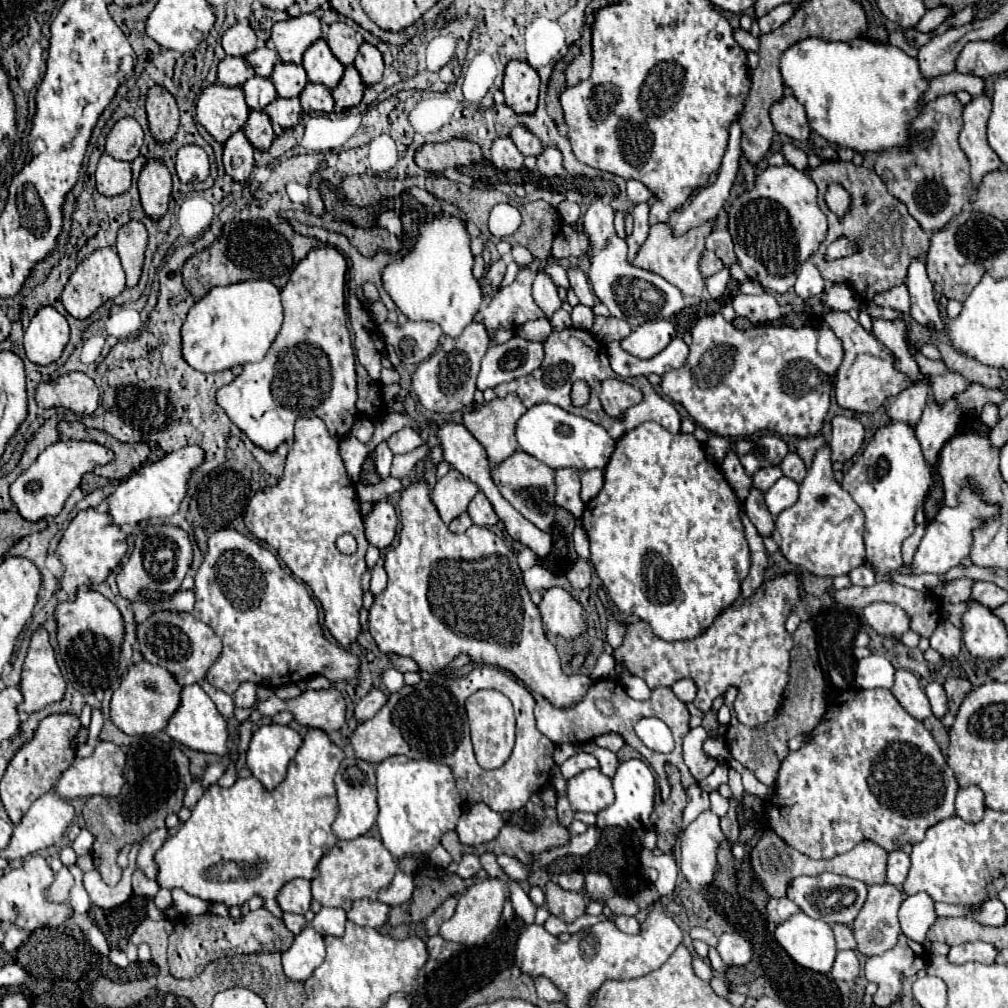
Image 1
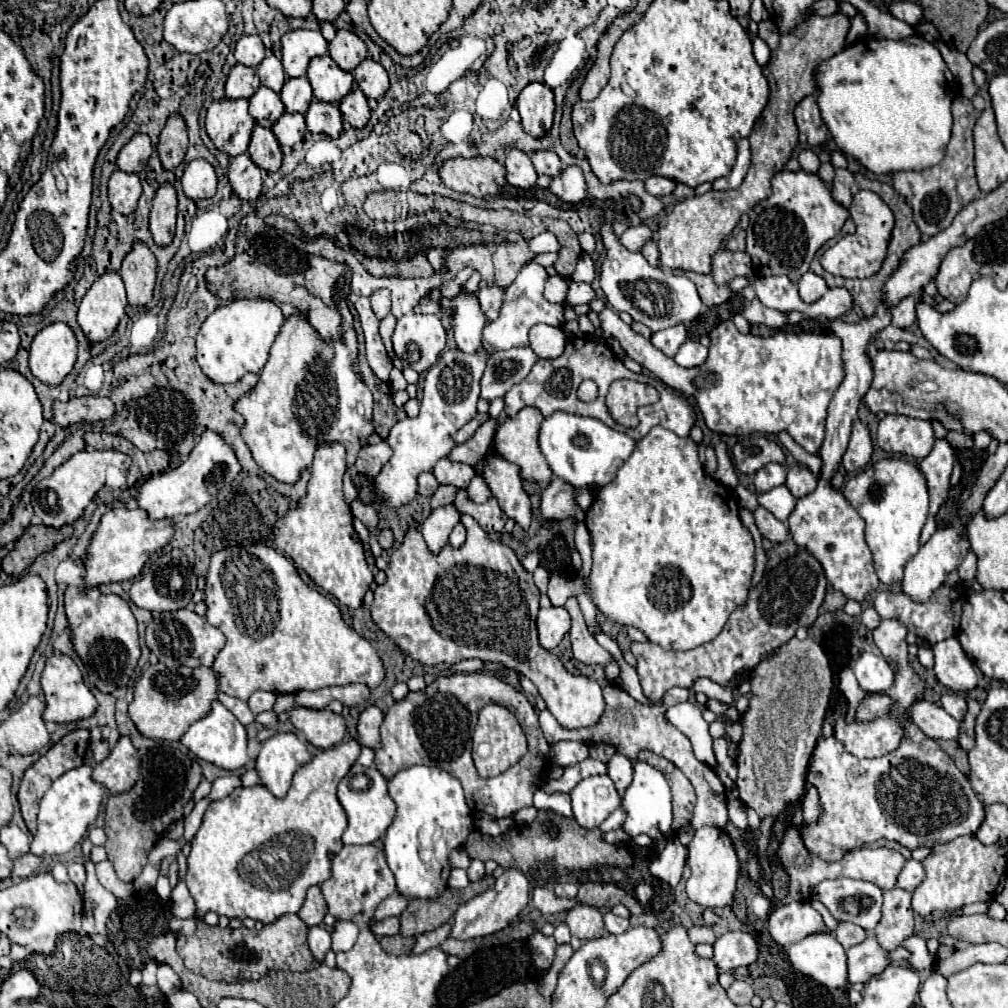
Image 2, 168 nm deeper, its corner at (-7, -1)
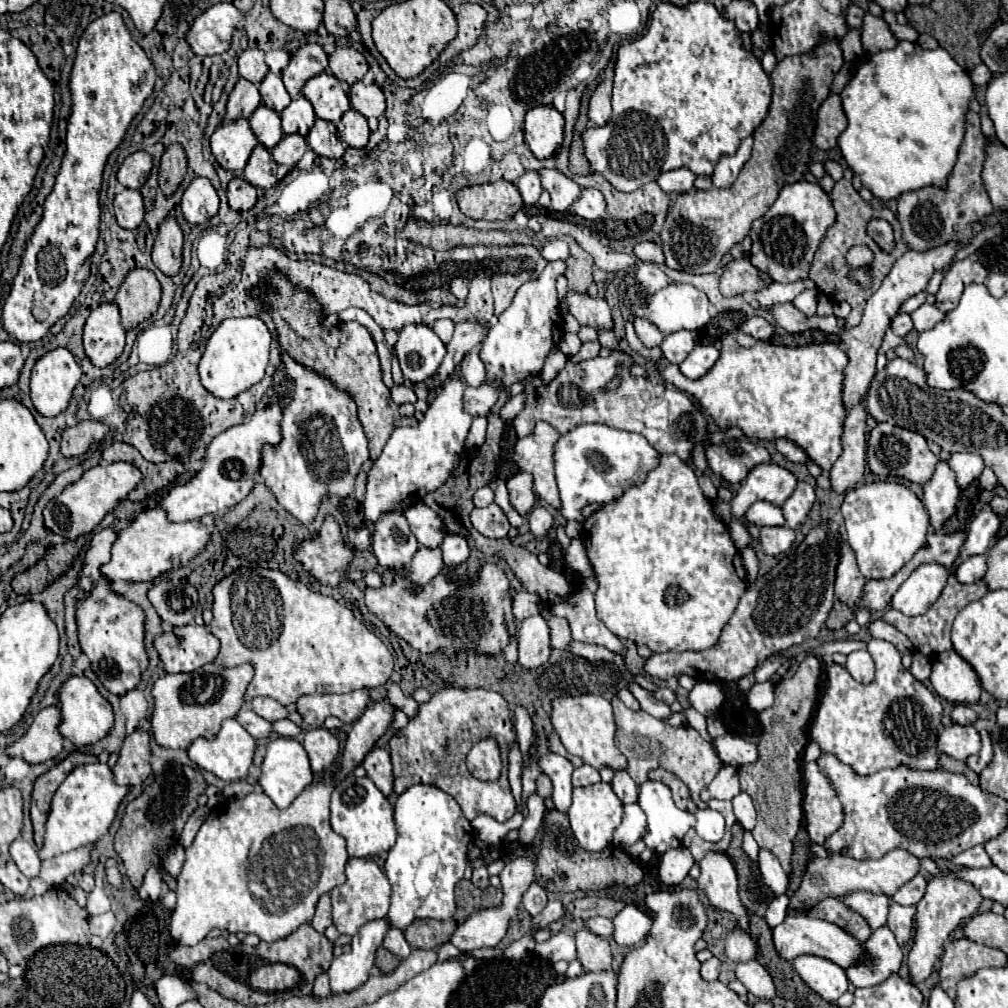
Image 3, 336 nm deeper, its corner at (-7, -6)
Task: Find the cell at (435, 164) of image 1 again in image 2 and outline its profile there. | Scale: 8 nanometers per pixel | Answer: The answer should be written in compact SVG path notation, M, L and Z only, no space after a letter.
M452 158L440 168L446 188L492 200L506 184L506 168L492 158Z

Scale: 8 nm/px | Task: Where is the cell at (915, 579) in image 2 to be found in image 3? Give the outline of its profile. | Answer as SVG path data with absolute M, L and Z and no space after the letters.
M938 563L920 565L902 583L902 587L892 597L892 607L904 615L922 615L936 603L942 587L946 585L948 569Z

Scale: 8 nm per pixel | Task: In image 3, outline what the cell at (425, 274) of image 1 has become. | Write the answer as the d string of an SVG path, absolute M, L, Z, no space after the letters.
M470 351L462 363L460 363L460 375L466 379L468 385L478 387L484 379L486 379L486 371L484 371L484 363L478 357L478 351Z

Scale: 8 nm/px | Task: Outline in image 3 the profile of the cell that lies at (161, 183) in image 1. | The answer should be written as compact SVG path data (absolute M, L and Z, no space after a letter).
M170 215L158 227L158 237L152 249L152 261L164 275L176 275L182 263L182 229Z

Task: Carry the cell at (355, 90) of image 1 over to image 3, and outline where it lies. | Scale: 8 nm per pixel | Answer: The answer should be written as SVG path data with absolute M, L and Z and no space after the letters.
M348 109L342 119L336 123L338 135L350 145L350 147L366 147L368 143L368 121L364 115L358 115L358 111Z

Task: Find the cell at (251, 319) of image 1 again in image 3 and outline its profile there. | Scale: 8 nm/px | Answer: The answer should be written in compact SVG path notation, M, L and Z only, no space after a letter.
M230 317L224 319L208 339L206 351L200 359L198 371L202 385L220 399L232 399L238 393L250 389L264 377L268 365L268 349L272 333L260 317Z

